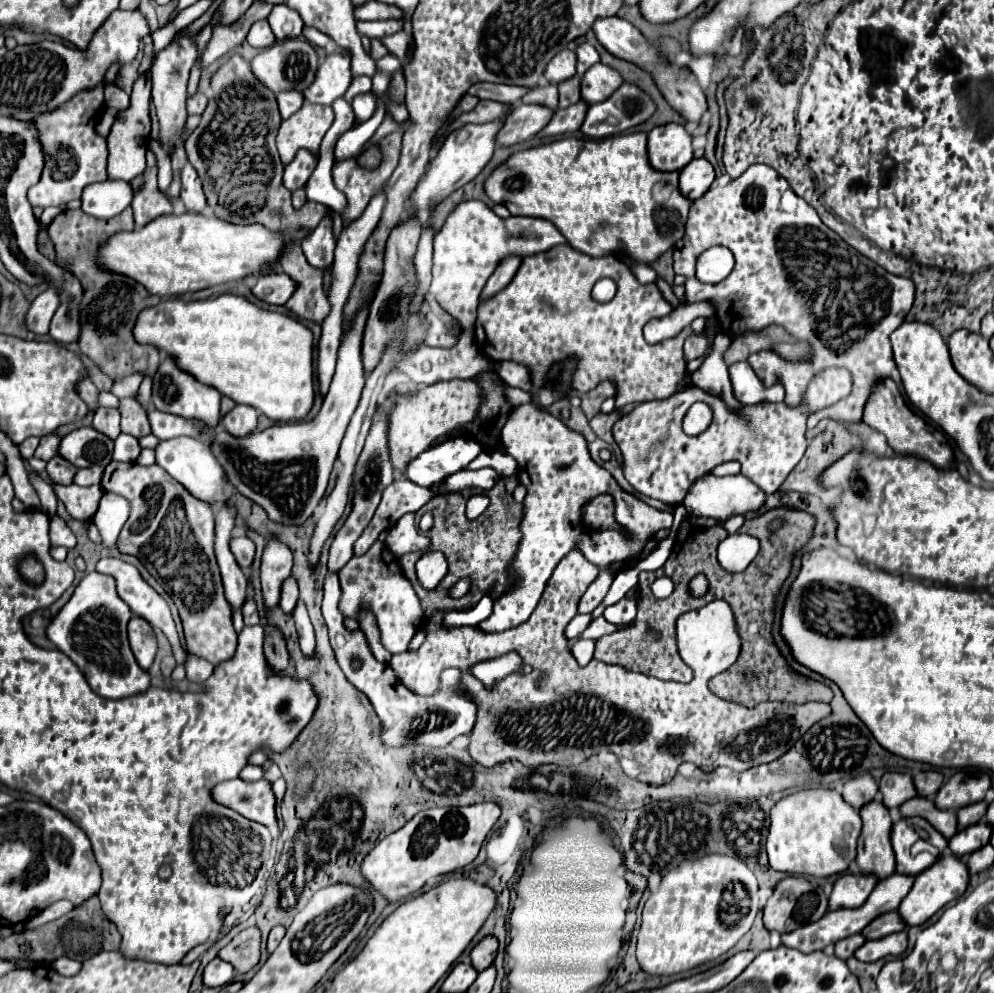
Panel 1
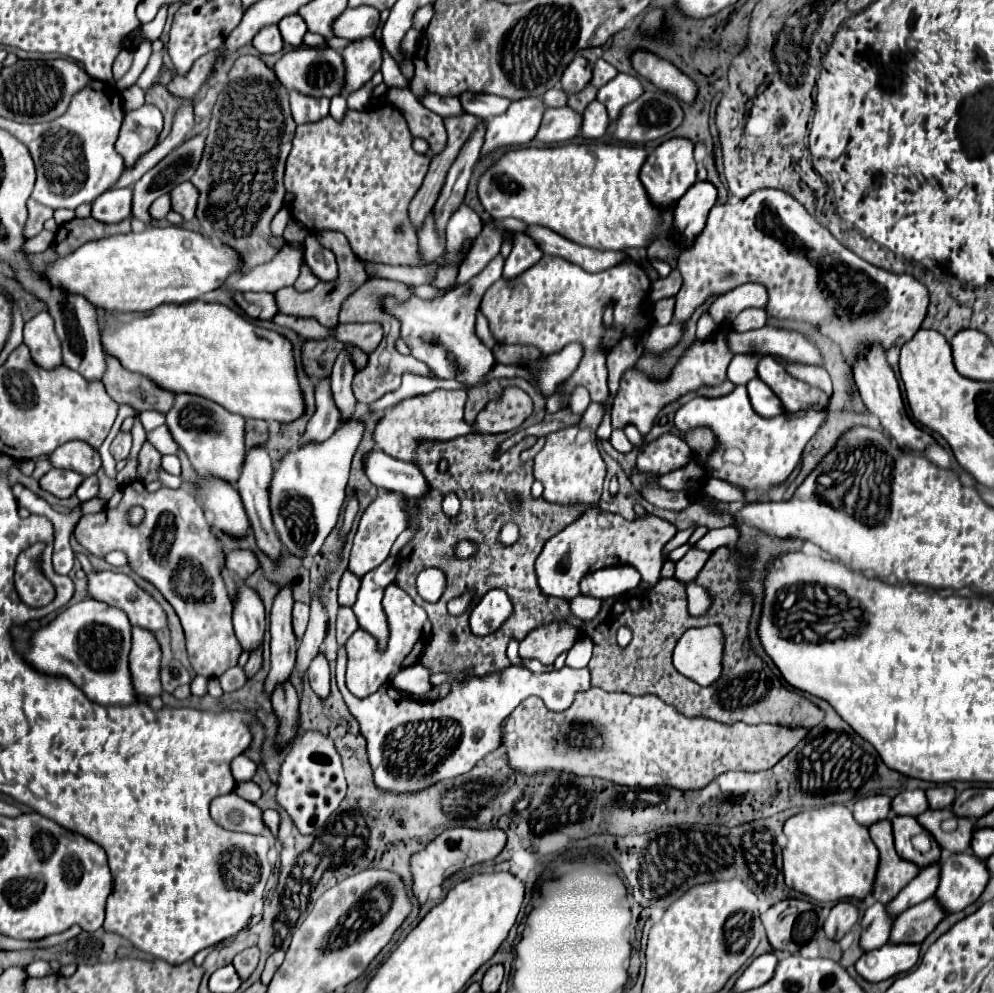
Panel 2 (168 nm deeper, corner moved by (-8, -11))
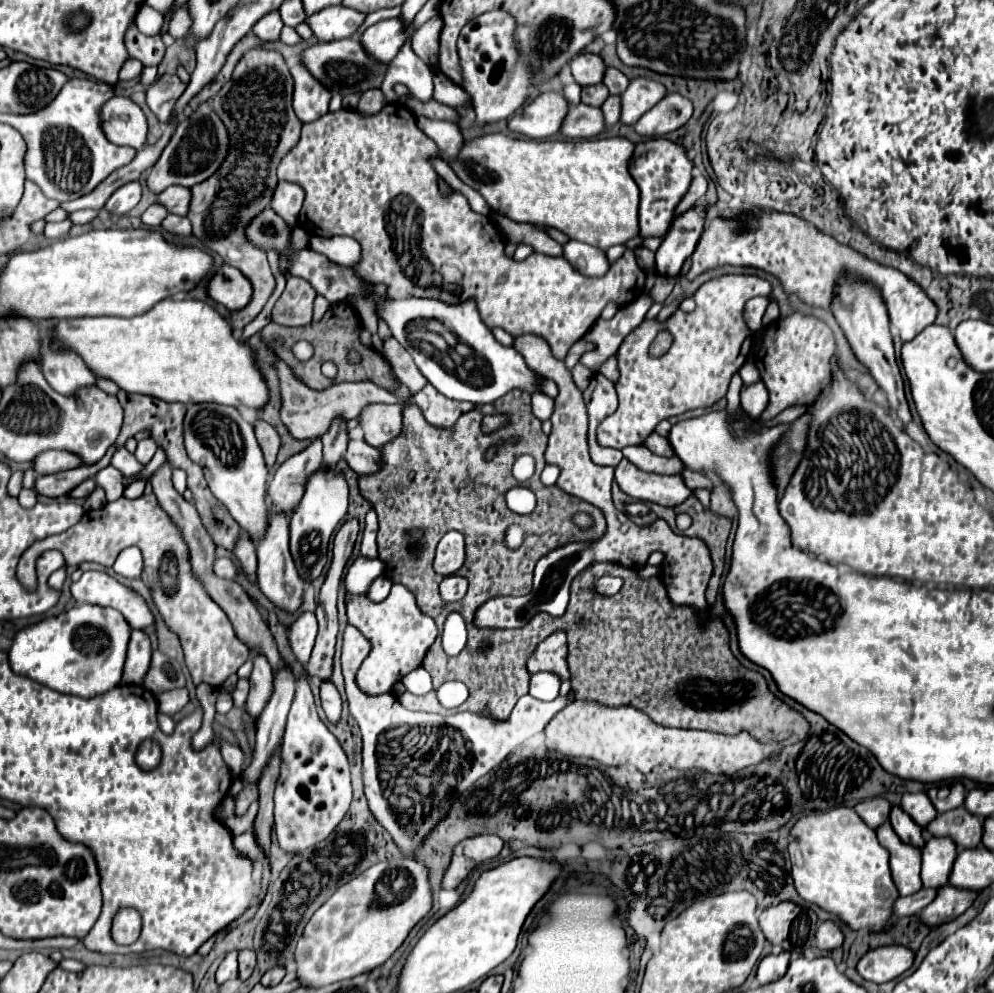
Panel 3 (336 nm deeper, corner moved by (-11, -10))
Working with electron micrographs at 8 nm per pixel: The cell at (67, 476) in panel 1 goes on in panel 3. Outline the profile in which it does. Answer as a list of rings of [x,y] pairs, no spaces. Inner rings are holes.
[[[113,446],[109,448],[109,452],[105,454],[103,460],[95,462],[95,466],[79,466],[73,470],[63,470],[57,474],[47,474],[47,476],[39,476],[35,482],[35,490],[43,496],[51,496],[51,498],[59,498],[69,494],[75,486],[79,486],[83,480],[93,478],[101,468],[105,468],[113,456]]]

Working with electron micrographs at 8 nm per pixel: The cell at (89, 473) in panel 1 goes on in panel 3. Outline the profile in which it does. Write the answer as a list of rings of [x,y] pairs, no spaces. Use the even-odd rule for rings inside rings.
[[[91,478],[91,480],[81,482],[77,488],[73,488],[73,490],[71,490],[71,496],[73,496],[73,498],[87,498],[87,494],[91,494],[93,490],[95,490],[95,480]]]

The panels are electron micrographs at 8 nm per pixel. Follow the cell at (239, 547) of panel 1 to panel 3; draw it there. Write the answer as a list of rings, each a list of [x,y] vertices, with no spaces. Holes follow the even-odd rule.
[[[219,558],[219,560],[215,562],[215,574],[217,574],[219,578],[229,578],[229,580],[233,580],[233,578],[237,576],[237,566],[233,564],[231,558]]]

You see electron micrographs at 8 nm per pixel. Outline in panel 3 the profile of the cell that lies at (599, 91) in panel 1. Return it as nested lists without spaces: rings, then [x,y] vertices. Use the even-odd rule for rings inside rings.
[[[633,78],[627,90],[621,94],[621,122],[635,124],[659,98],[665,94],[665,86],[661,82],[649,78]]]

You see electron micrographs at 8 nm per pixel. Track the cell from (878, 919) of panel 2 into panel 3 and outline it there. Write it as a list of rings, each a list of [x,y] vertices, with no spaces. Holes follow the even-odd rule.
[[[919,890],[911,896],[905,898],[897,898],[893,904],[893,914],[895,918],[903,918],[903,916],[913,916],[919,910],[923,910],[933,898],[935,898],[937,890]]]

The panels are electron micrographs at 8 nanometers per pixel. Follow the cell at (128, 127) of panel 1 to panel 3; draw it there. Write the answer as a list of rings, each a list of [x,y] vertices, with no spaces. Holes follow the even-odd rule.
[[[115,96],[111,98],[105,106],[103,106],[103,130],[107,132],[107,140],[117,144],[117,146],[131,146],[135,150],[141,150],[147,142],[147,116],[143,114],[143,110],[125,96]]]

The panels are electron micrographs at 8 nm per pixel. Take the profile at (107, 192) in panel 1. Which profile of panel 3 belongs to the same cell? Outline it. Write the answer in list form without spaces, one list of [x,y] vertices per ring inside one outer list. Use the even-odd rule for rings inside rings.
[[[129,182],[125,186],[121,186],[119,190],[115,190],[111,194],[111,198],[107,200],[107,204],[103,206],[109,214],[117,214],[117,216],[125,216],[131,208],[137,206],[137,202],[141,200],[141,184],[139,182]]]

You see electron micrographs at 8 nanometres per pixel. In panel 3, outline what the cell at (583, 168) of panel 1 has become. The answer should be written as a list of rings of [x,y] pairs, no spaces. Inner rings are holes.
[[[489,134],[465,142],[461,160],[451,164],[455,174],[475,188],[493,212],[499,212],[515,222],[531,222],[537,226],[553,226],[571,240],[587,242],[601,250],[615,244],[627,244],[639,236],[639,188],[629,174],[629,160],[635,144],[627,138],[601,140],[517,140],[503,134]]]

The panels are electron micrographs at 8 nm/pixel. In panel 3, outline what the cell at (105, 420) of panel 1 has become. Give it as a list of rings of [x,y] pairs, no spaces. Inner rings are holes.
[[[117,448],[115,450],[115,454],[111,458],[111,466],[121,470],[125,476],[133,476],[143,468],[127,448]]]

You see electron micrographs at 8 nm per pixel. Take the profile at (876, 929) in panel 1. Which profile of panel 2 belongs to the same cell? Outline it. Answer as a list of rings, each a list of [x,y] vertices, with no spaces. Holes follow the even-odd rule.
[[[930,897],[896,917],[890,941],[920,945],[944,917],[946,917],[946,911],[938,905],[938,899]]]

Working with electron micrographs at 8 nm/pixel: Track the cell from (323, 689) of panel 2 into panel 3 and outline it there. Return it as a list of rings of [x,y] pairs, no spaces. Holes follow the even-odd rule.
[[[321,680],[321,704],[323,704],[323,710],[329,718],[329,722],[337,724],[339,722],[339,716],[341,716],[341,696],[335,688],[335,684],[331,680]]]

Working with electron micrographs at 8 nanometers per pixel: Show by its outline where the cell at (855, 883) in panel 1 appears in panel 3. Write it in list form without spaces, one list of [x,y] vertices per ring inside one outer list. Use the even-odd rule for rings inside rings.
[[[825,920],[819,928],[817,928],[817,946],[821,950],[833,950],[833,948],[839,948],[845,940],[843,932],[841,932],[841,926],[835,922],[835,920]]]

